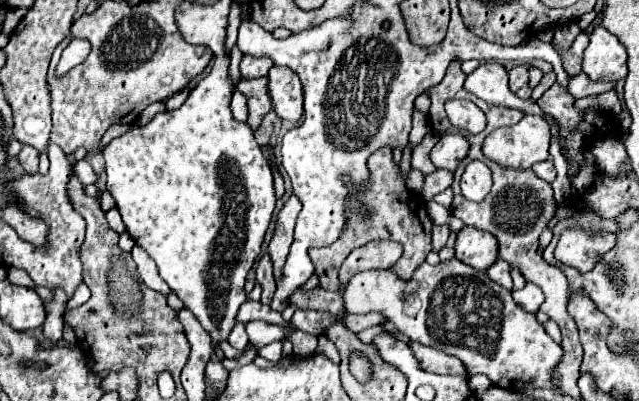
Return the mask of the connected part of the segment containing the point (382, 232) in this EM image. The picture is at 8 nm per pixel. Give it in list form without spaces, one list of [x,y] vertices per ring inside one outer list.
[[[390,148],[376,150],[368,160],[368,168],[372,174],[370,184],[366,186],[366,190],[362,194],[350,198],[348,212],[346,212],[348,226],[346,226],[344,234],[330,246],[310,250],[312,264],[316,268],[316,274],[320,276],[320,286],[324,290],[332,290],[332,292],[338,290],[338,270],[340,270],[344,258],[354,248],[360,248],[360,246],[368,244],[370,240],[396,240],[396,242],[404,244],[404,254],[394,264],[394,270],[398,270],[396,274],[402,278],[412,276],[412,272],[426,260],[426,254],[432,250],[432,246],[430,246],[432,220],[426,214],[426,204],[418,194],[412,194],[406,188],[406,184],[400,176],[400,168],[392,160],[392,150]]]

